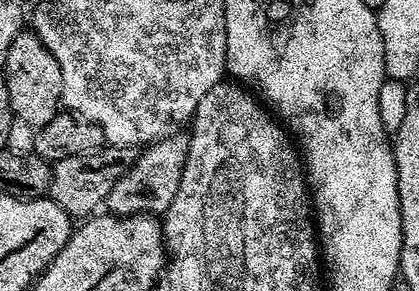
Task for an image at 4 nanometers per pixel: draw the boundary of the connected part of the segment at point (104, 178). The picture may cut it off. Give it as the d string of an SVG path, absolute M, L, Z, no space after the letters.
M104 146L93 151L89 155L74 155L64 159L54 160L51 168L51 190L49 197L65 213L72 217L90 217L106 204L109 197L109 189L117 185L117 181L135 163L137 156L134 147Z

